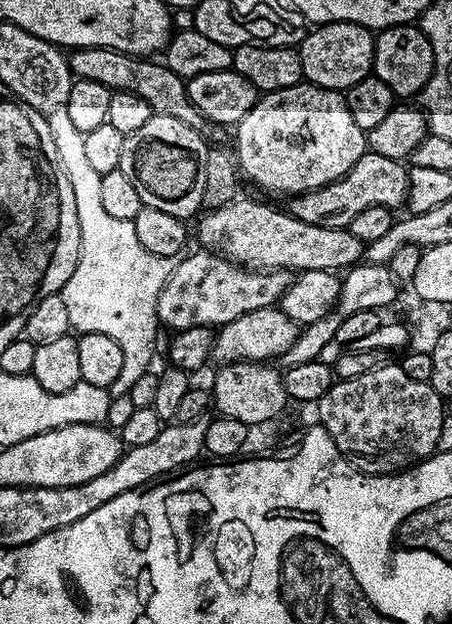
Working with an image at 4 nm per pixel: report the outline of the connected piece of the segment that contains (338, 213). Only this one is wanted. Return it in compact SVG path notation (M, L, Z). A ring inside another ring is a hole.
M365 152L358 164L354 164L354 168L346 172L344 178L334 180L317 190L289 197L286 210L308 224L342 229L350 224L350 220L354 220L354 216L358 216L358 212L366 212L366 208L403 207L408 201L408 172L409 167L403 161Z

